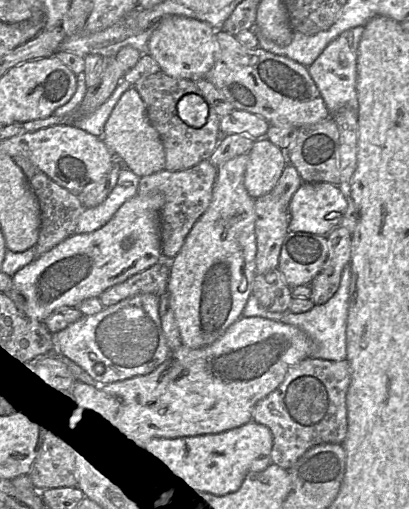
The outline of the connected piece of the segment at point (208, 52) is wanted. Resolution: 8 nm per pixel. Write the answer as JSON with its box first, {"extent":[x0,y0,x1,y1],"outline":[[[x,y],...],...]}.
{"extent":[147,16,218,81],"outline":[[[165,16],[149,37],[147,53],[168,76],[195,81],[204,78],[218,59],[216,31],[208,23],[196,19]]]}

